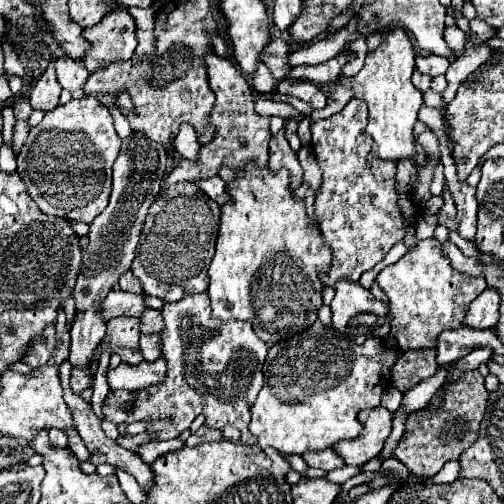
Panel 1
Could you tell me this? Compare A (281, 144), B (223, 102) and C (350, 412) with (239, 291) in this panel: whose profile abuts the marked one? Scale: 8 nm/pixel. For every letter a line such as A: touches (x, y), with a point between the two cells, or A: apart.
A: touches (280, 169)
B: touches (250, 163)
C: touches (308, 325)

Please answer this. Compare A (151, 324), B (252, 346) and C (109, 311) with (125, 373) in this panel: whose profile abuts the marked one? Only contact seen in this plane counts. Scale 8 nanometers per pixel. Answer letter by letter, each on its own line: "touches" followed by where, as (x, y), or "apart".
A: apart
B: touches (150, 385)
C: apart

